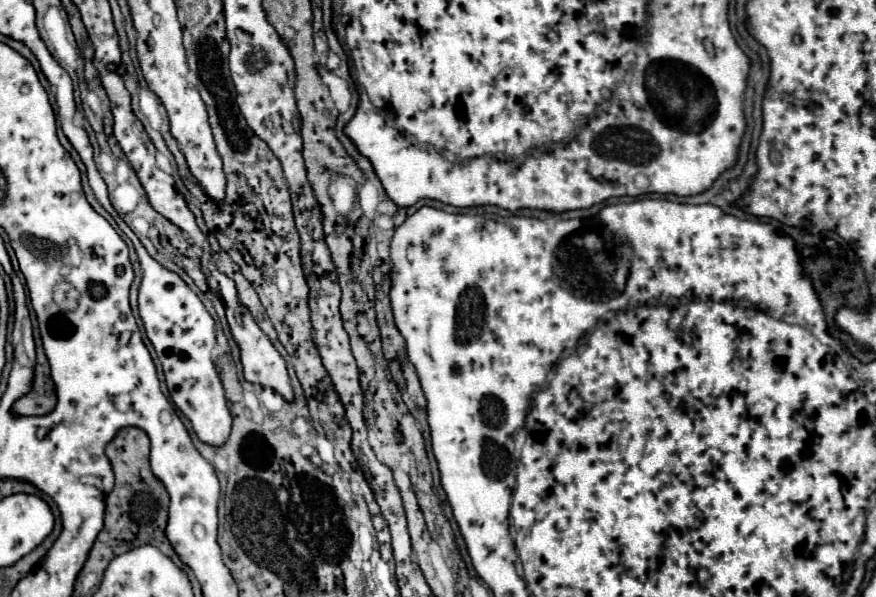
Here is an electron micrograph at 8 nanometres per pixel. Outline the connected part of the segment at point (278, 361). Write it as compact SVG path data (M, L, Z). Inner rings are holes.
M216 269L208 271L206 281L208 281L210 291L216 293L218 297L222 297L222 301L224 301L224 305L226 305L226 317L228 317L230 331L232 331L234 341L236 341L238 347L240 347L240 361L242 361L242 367L244 367L244 379L250 381L250 383L254 383L254 385L272 387L272 389L276 389L286 401L292 401L292 399L294 399L294 393L292 393L290 377L288 377L288 371L286 371L286 363L284 363L282 355L276 351L276 347L270 343L270 339L260 331L260 327L258 327L256 321L252 319L250 311L240 305L240 301L238 301L238 297L236 297L234 281L228 279L226 275L222 275L222 273L216 271Z

